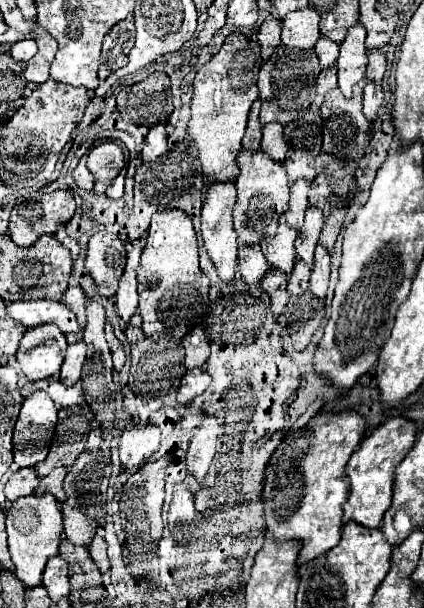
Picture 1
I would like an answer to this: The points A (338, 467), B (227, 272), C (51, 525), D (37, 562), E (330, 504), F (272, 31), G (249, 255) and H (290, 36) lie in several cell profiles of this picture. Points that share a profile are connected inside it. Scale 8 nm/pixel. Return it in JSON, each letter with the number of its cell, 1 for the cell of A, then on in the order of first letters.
{"A":1,"B":2,"C":3,"D":3,"E":1,"F":4,"G":5,"H":6}

